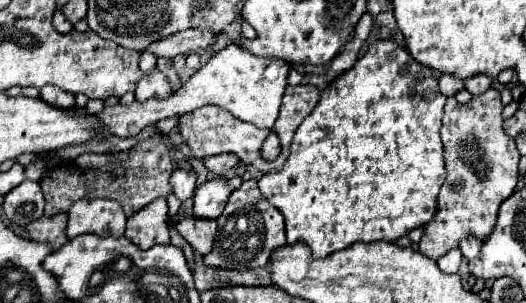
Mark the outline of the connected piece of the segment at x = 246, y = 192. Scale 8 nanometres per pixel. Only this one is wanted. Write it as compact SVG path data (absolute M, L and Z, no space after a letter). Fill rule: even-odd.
M256 177L244 181L242 187L230 195L226 209L218 217L216 223L218 223L216 243L214 243L212 251L202 257L204 265L208 265L208 267L218 267L218 269L222 267L222 269L236 269L236 271L266 267L270 263L272 253L278 247L286 245L284 217L258 191Z

